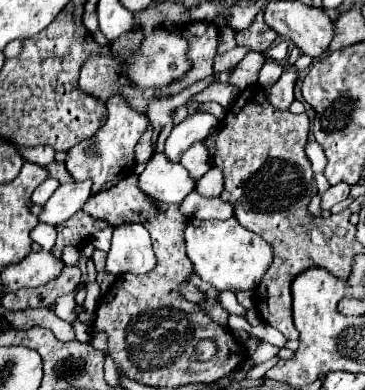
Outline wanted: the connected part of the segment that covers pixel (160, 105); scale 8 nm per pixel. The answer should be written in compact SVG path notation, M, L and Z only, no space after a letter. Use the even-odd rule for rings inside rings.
M207 77L203 81L197 81L195 85L171 95L171 97L157 97L149 103L147 107L147 117L149 117L149 123L153 127L153 137L151 137L151 143L153 143L153 149L155 151L163 151L165 149L165 139L169 137L169 129L173 129L173 123L171 123L171 115L173 111L183 105L189 97L193 97L195 93L203 91L209 83L213 83L213 77Z

